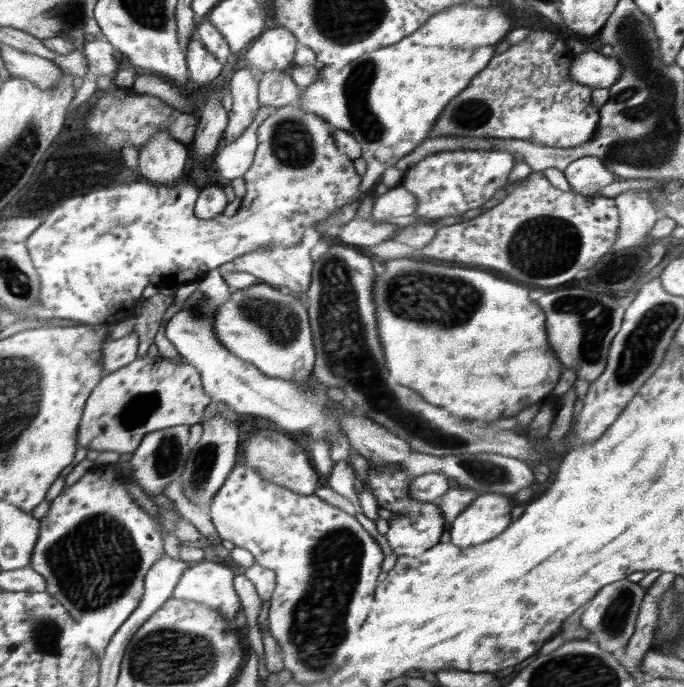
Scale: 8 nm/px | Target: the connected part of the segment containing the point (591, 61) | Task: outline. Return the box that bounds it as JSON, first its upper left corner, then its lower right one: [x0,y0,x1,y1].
[570,50,622,88]

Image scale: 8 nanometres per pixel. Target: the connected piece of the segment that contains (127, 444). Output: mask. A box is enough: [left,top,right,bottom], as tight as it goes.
[77,355,211,453]

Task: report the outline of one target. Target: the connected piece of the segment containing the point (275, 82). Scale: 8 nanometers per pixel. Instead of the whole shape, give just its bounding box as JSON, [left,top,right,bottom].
[258,70,302,108]

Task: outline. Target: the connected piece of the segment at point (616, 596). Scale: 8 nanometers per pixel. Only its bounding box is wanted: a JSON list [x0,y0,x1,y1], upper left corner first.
[580,578,645,654]

